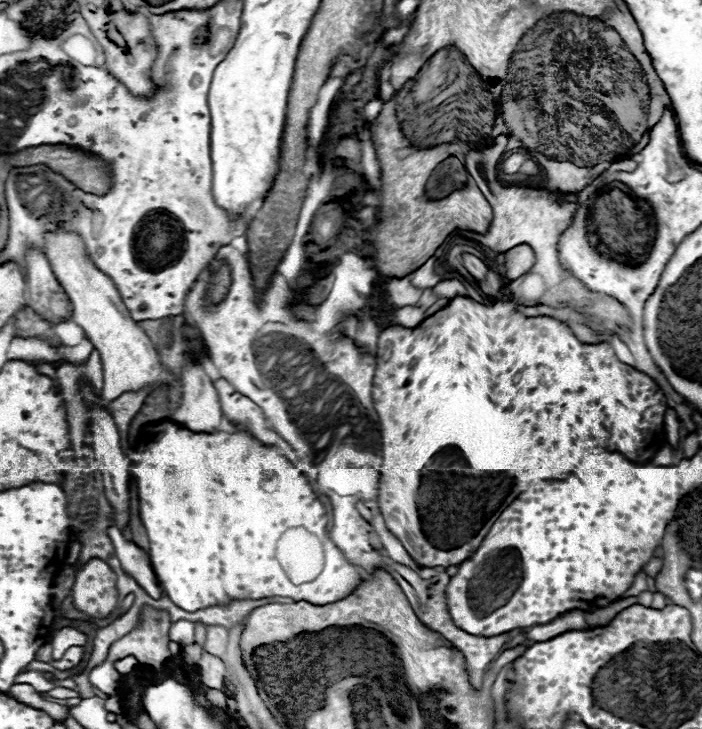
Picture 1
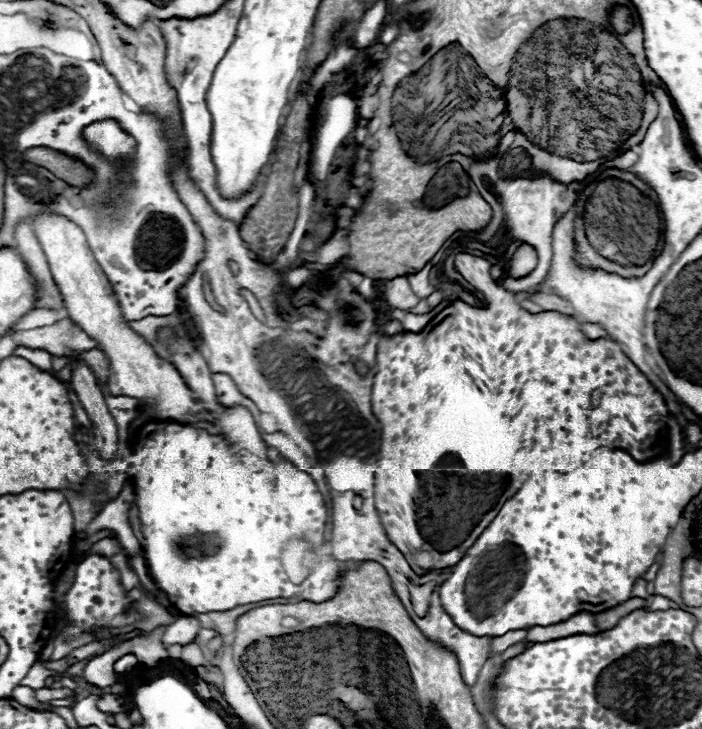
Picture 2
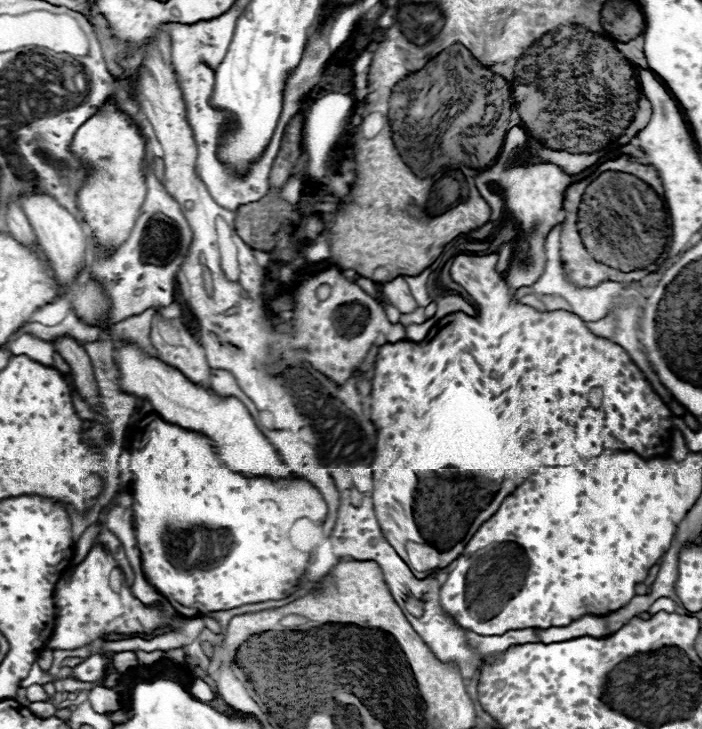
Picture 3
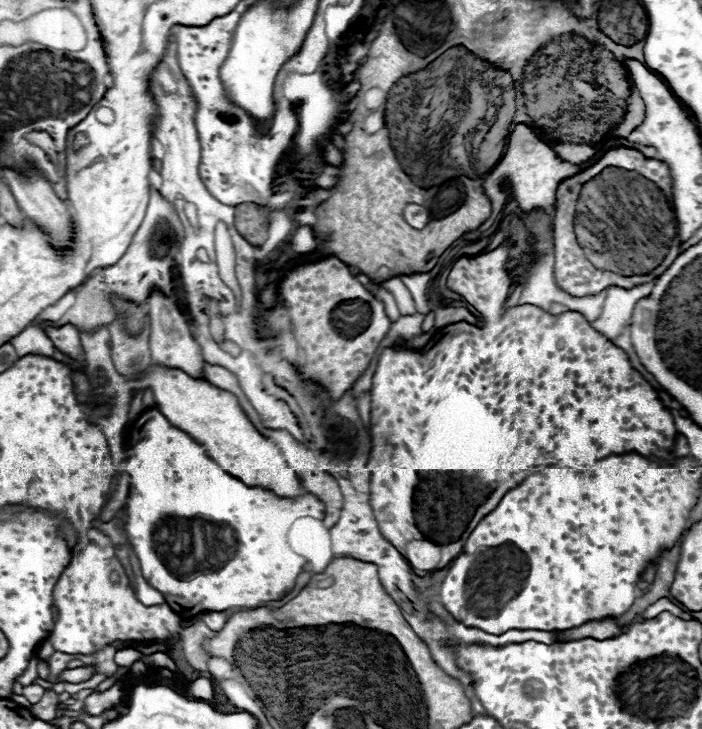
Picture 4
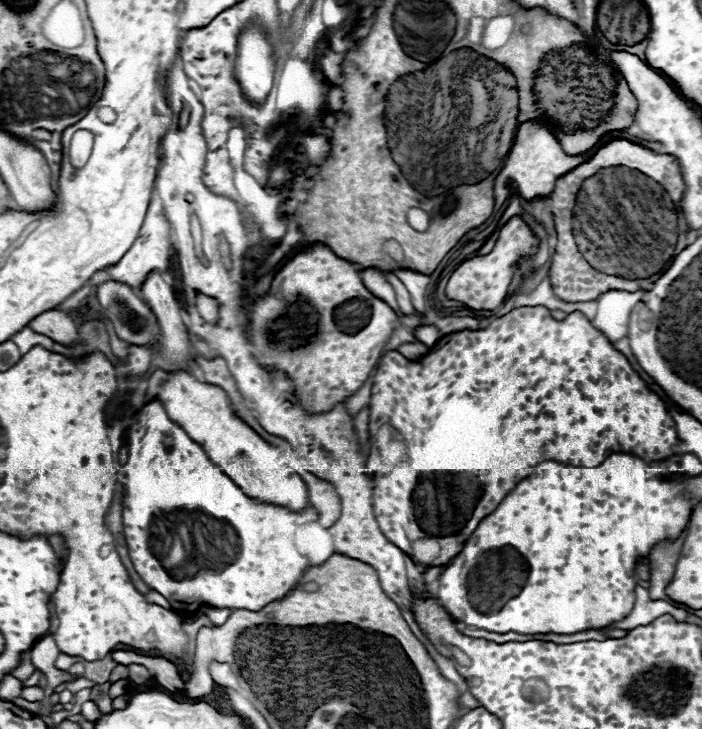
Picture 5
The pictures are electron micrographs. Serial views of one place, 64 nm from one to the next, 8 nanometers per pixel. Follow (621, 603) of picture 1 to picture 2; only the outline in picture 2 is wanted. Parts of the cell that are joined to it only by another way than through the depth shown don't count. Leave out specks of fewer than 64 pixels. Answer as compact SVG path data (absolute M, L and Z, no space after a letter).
M634 598L606 610L606 612L600 612L596 614L596 622L598 622L598 628L600 630L612 630L612 626L616 626L616 622L620 622L620 618L628 616L630 612L634 610Z

